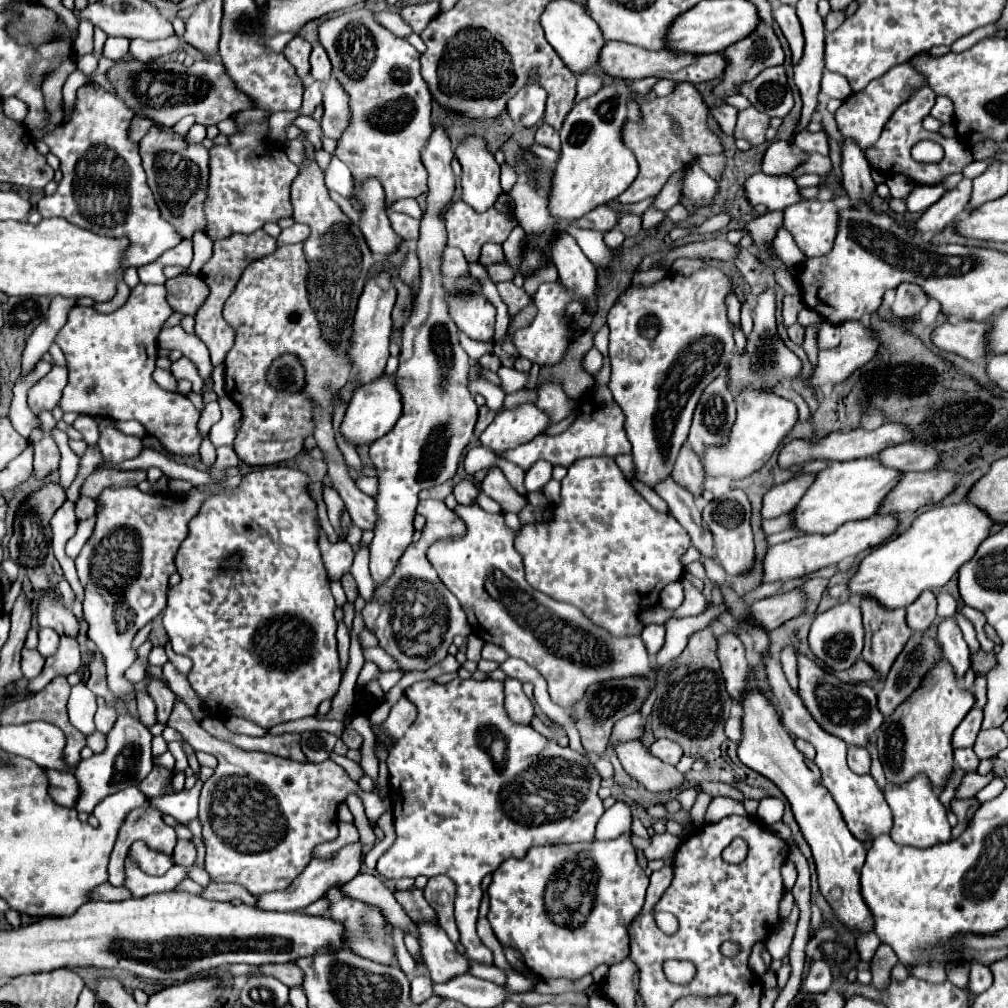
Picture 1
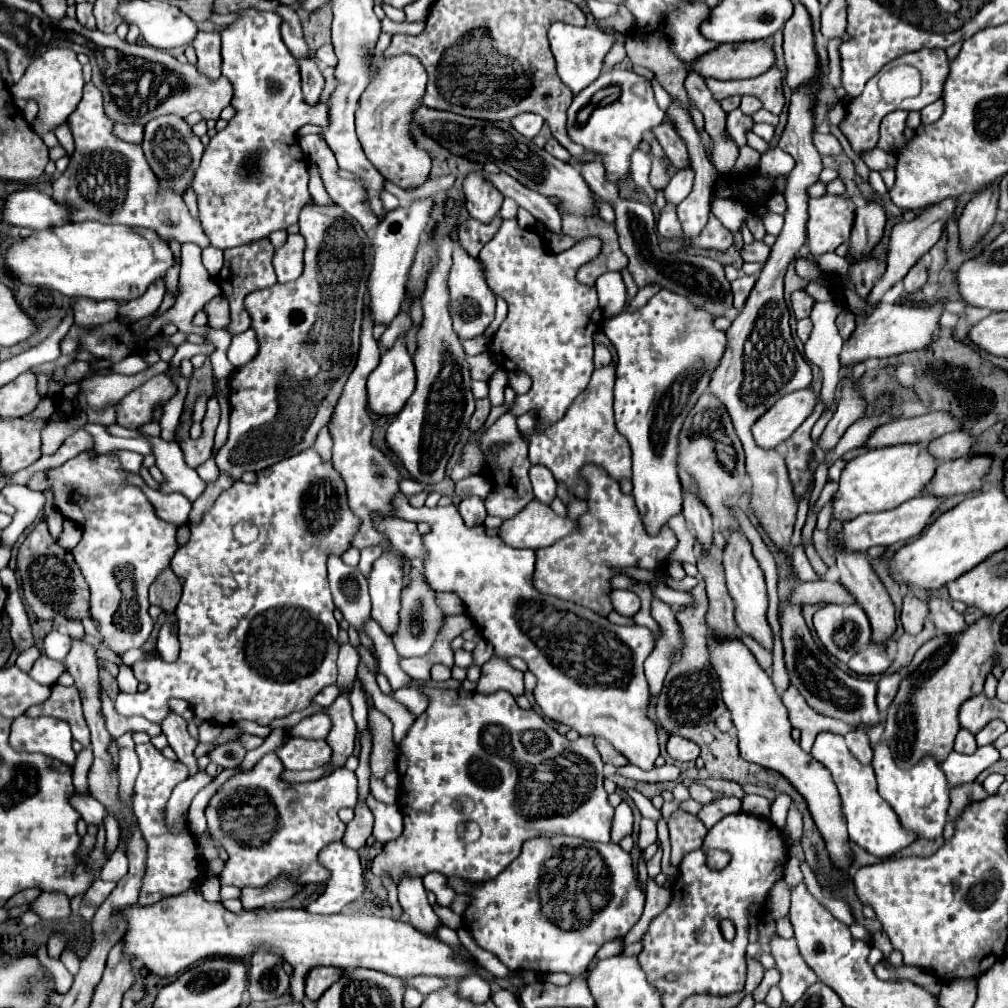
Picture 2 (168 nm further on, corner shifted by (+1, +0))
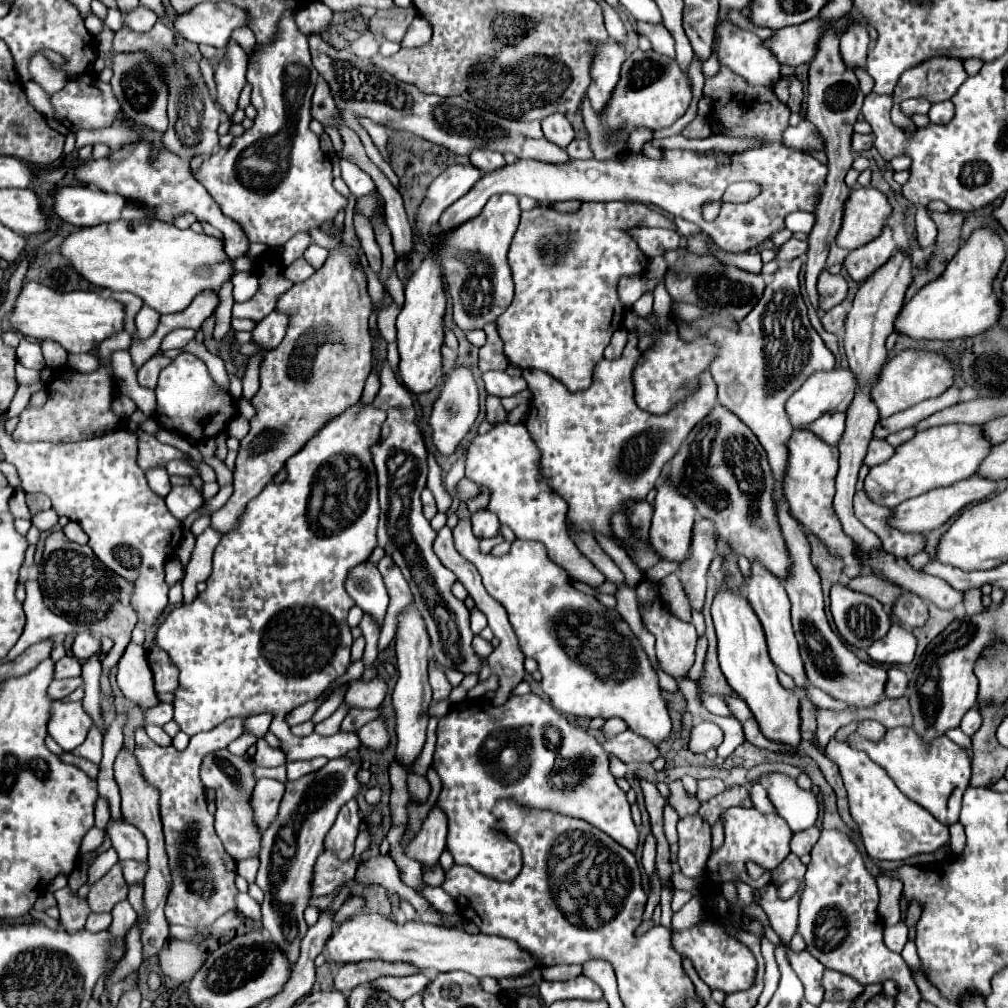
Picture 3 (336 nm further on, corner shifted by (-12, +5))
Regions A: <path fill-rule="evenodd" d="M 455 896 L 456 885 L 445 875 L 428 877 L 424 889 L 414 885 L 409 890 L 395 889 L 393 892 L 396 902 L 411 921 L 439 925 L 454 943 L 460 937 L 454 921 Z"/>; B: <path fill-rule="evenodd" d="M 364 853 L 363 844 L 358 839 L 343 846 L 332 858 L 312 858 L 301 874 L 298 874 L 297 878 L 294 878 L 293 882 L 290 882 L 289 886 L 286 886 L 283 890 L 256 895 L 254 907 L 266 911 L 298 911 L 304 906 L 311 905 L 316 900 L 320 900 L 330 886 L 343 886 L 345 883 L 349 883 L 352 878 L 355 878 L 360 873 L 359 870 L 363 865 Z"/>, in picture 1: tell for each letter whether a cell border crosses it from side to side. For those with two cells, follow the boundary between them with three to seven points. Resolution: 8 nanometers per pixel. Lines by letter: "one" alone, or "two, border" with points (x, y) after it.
A: two, border (424, 889), (424, 897), (435, 912), (438, 924)
B: one

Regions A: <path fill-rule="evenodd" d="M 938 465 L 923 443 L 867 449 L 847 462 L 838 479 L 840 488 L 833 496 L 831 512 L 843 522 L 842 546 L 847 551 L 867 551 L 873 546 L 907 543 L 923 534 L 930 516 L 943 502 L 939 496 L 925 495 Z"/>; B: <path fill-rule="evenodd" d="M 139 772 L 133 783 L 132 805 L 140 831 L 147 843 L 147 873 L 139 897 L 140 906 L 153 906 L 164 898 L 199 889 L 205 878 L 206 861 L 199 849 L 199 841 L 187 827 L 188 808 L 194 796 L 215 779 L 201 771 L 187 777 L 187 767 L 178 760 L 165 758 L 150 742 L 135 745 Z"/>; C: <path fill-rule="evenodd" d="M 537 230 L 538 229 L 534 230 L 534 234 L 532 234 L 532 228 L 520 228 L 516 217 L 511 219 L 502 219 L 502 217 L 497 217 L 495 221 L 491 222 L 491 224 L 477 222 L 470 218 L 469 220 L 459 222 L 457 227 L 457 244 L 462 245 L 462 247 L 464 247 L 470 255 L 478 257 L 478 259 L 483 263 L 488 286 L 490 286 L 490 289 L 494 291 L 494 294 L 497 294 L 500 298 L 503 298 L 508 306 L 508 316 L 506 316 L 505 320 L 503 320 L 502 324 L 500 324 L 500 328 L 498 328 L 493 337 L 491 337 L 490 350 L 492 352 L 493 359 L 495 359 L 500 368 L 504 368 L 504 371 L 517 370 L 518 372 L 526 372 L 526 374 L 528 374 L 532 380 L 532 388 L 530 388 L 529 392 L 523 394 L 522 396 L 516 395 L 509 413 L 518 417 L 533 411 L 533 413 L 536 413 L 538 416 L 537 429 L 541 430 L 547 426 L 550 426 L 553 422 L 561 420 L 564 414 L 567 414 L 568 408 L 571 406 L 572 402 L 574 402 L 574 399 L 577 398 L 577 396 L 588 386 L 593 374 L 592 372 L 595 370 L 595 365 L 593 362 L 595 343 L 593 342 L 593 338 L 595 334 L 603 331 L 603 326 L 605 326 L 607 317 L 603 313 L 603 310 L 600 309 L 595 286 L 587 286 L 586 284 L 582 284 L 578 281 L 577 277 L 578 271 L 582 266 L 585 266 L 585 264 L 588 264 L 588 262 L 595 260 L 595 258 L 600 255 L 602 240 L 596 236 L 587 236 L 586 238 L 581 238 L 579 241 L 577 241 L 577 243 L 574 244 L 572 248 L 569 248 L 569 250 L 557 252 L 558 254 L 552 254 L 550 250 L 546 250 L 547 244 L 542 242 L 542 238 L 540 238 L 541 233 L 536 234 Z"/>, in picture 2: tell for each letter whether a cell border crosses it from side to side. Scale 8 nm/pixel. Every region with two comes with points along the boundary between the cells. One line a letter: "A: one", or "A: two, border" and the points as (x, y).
A: two, border (924, 495), (911, 497), (890, 509), (860, 513), (843, 523)
B: two, border (186, 777), (172, 789), (165, 810), (166, 825), (170, 830), (186, 827)
C: two, border (502, 219), (496, 227), (496, 231), (479, 250), (478, 256)

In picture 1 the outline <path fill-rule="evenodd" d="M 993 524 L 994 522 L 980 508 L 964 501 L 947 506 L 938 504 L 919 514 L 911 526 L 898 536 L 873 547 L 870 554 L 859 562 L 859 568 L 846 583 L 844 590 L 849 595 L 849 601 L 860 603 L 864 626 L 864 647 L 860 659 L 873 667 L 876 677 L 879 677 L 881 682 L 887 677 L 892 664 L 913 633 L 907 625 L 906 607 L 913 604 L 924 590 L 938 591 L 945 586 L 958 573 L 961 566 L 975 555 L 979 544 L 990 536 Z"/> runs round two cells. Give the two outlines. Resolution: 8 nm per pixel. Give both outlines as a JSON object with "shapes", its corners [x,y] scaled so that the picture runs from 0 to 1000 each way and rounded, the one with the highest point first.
{"shapes":[[[[956,497],[925,503],[912,510],[900,526],[866,543],[852,558],[852,563],[837,581],[842,596],[860,592],[870,596],[877,605],[899,604],[917,585],[931,586],[938,581],[982,532],[985,520],[972,504]]],[[[860,592],[853,593],[852,598],[857,621],[857,642],[853,654],[866,662],[869,672],[875,677],[906,627],[900,620],[899,604],[877,605],[870,596]]]]}

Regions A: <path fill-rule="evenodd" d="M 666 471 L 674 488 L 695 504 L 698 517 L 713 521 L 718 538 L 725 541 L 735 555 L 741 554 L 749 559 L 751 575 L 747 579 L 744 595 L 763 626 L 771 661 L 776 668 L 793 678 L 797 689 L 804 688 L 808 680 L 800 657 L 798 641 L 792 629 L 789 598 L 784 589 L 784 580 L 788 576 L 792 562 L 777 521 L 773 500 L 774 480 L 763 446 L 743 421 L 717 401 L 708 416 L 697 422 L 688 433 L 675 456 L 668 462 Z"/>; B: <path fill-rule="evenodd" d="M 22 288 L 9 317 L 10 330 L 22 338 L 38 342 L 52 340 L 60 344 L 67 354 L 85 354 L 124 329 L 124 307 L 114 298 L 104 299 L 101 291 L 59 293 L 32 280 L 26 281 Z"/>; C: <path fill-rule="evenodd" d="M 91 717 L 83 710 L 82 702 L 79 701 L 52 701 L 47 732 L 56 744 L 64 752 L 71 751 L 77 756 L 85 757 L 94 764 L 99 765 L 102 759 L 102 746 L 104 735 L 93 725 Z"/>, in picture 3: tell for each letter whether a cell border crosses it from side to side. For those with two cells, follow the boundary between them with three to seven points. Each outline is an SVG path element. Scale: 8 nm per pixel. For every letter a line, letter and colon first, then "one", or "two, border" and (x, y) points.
A: two, border (750, 561), (755, 559), (783, 582)
B: one
C: two, border (93, 726), (86, 732), (84, 740), (71, 751)

